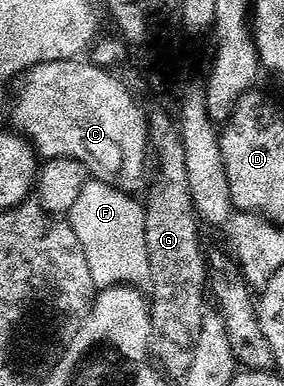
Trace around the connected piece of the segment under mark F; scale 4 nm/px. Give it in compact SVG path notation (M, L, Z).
M90 178L76 194L68 213L68 223L76 234L88 262L90 277L98 286L112 284L137 285L138 279L149 274L148 258L145 256L145 218L143 205L138 204L129 192L121 192L104 182Z

